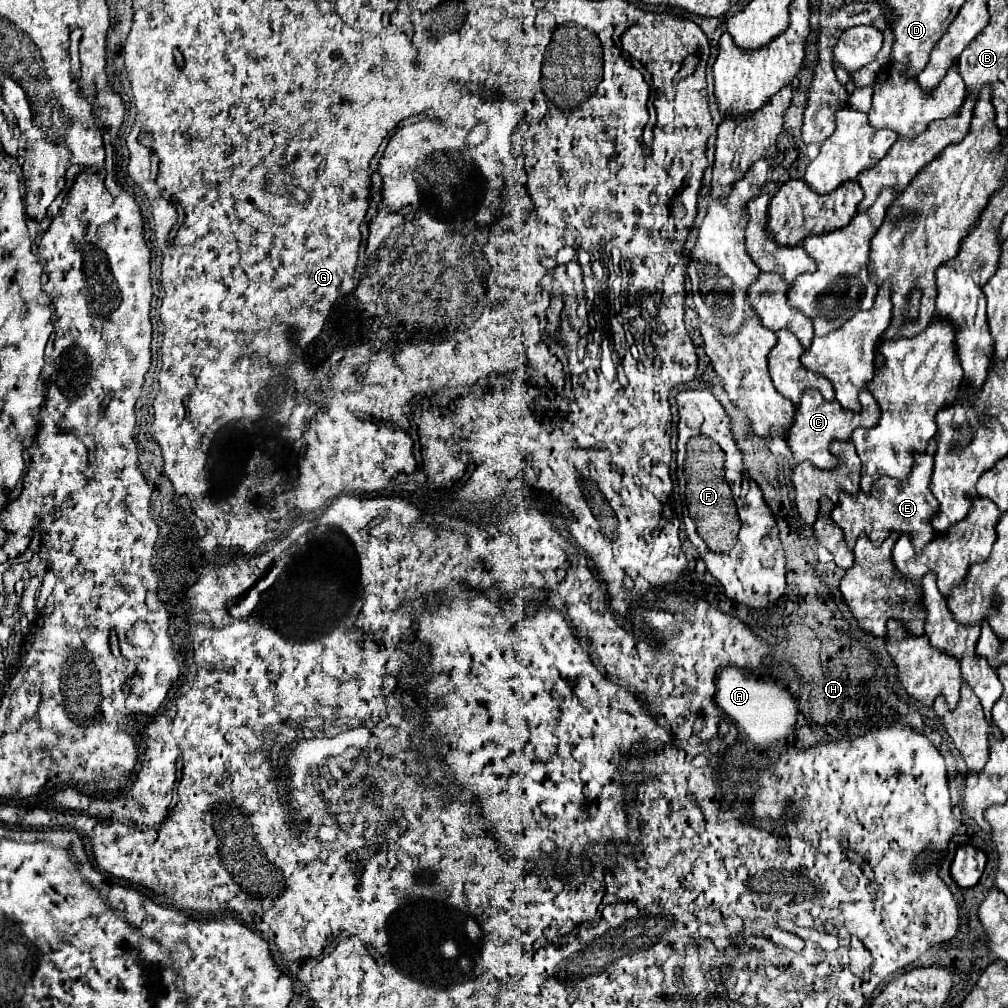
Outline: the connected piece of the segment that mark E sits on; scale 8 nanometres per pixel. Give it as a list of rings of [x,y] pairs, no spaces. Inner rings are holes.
[[[931,440],[925,452],[915,452],[913,470],[905,482],[895,478],[879,478],[869,494],[863,490],[859,490],[855,496],[849,492],[839,494],[839,504],[833,508],[831,518],[843,528],[849,548],[853,548],[855,538],[861,534],[867,534],[867,538],[879,546],[891,530],[901,534],[909,532],[917,552],[921,552],[923,546],[933,540],[933,526],[929,526],[929,514],[937,510],[937,498],[933,498],[933,492],[929,490],[929,478],[933,474],[933,450],[937,450],[937,442]]]

